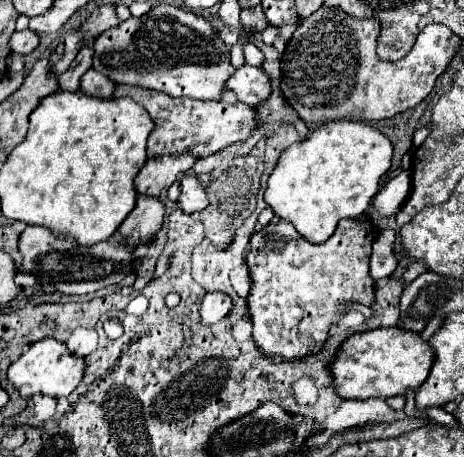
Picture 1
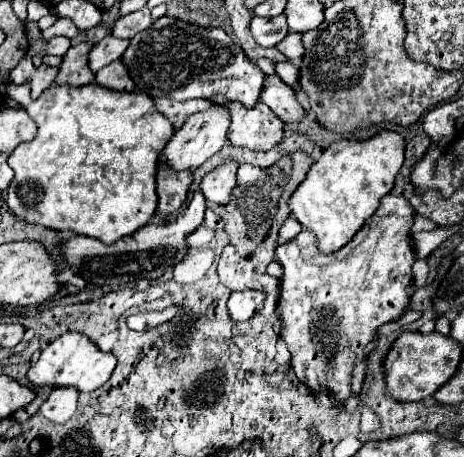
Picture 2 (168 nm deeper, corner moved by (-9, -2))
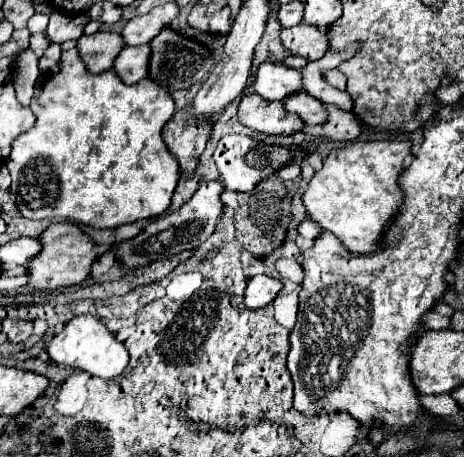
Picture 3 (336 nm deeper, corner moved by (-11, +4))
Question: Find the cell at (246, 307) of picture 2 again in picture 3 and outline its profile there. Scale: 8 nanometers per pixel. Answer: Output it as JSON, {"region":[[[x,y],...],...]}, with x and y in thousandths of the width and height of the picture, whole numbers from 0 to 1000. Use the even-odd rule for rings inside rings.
{"region":[[[545,604],[532,617],[528,630],[528,674],[532,678],[554,678],[554,674],[571,674],[575,665],[584,665],[593,656],[593,648],[606,635],[606,613],[584,608],[584,604]]]}

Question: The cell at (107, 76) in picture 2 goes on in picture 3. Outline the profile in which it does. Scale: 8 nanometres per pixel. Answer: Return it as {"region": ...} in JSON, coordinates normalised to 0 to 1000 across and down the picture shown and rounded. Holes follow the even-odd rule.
{"region":[[[269,101],[244,136],[244,158],[269,179],[291,184],[317,171],[317,140],[321,140],[321,101]]]}

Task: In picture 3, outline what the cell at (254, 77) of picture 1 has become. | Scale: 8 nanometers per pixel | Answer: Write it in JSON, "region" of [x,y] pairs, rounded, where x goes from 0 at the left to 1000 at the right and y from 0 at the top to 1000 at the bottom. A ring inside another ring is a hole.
{"region":[[[636,201],[636,210],[610,219],[610,236],[619,245],[649,254],[649,263],[657,271],[696,271],[705,263],[705,245],[696,236],[696,223],[679,219],[662,201]]]}

